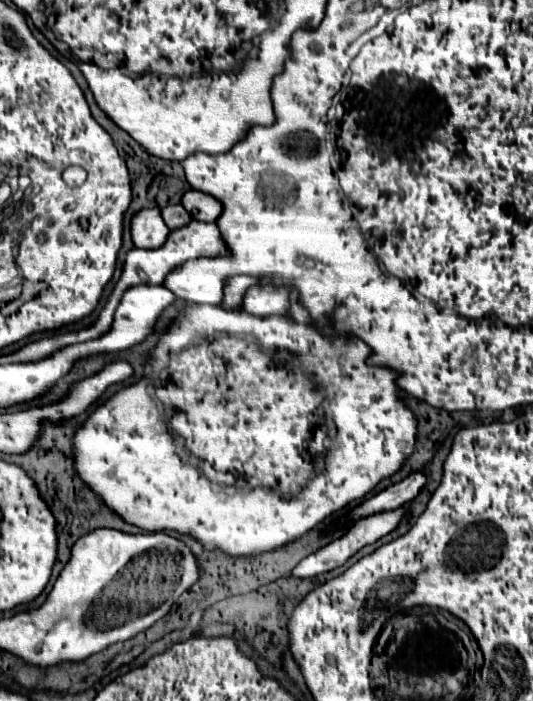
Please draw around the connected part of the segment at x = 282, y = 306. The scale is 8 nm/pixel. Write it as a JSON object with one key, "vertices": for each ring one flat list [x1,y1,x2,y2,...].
{"vertices":[[256,286,244,298,244,310,260,318,272,314,286,314,288,308,290,308,290,300,276,296,274,288]]}

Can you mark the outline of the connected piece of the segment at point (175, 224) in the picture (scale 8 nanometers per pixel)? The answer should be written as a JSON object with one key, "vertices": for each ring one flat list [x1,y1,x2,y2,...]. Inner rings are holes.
{"vertices":[[182,204,162,208,162,218,164,218,164,224,168,228,182,228,182,226,186,226,192,220]]}

